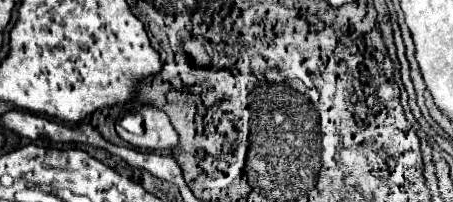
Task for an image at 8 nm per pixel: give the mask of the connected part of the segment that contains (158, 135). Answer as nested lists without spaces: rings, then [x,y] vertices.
[[[141,107],[139,111],[145,119],[147,133],[133,135],[133,133],[117,127],[117,133],[121,139],[125,139],[133,147],[149,149],[149,151],[165,151],[165,149],[173,149],[179,145],[179,135],[163,111],[159,111],[155,107]]]

